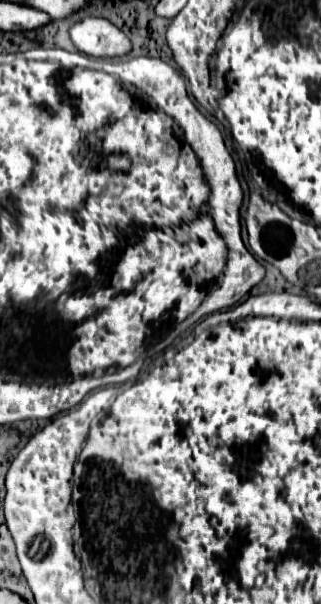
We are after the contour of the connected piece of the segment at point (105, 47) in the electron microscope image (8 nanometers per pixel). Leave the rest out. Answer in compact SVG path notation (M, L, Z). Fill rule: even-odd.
M87 16L75 22L69 30L69 36L77 50L97 58L123 56L131 50L129 38L117 26L95 16Z

